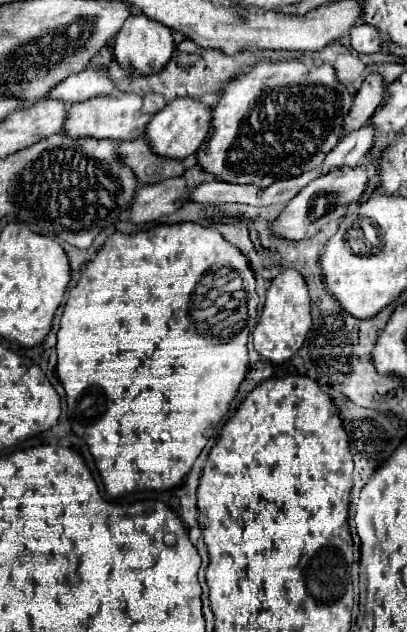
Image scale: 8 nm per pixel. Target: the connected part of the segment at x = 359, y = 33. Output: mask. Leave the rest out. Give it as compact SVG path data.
M357 24L351 28L349 32L351 36L351 48L359 54L375 54L381 52L381 40L379 40L379 32L371 30L371 26L363 26Z

